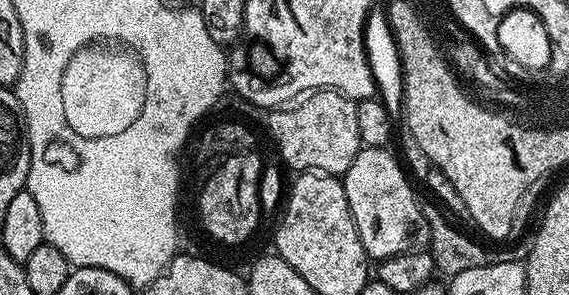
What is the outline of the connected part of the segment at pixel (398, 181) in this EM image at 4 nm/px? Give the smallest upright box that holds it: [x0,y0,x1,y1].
[342,147,431,261]

